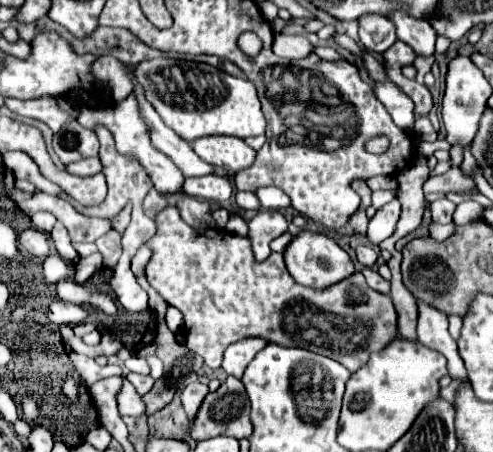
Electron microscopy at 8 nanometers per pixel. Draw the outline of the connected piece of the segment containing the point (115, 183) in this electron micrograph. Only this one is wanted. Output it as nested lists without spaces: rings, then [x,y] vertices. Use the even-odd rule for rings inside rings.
[[[98,125],[98,127],[96,127],[96,135],[98,135],[98,139],[100,139],[100,161],[102,161],[102,173],[107,181],[108,192],[104,203],[100,203],[100,205],[96,205],[96,207],[88,207],[88,209],[84,207],[84,209],[80,209],[80,211],[82,211],[84,215],[90,215],[90,217],[106,217],[106,219],[110,219],[110,217],[116,215],[128,201],[140,203],[140,201],[146,197],[146,193],[152,189],[152,181],[150,181],[146,169],[138,163],[138,159],[132,159],[130,155],[120,155],[120,153],[116,151],[114,135],[112,135],[104,125]]]

